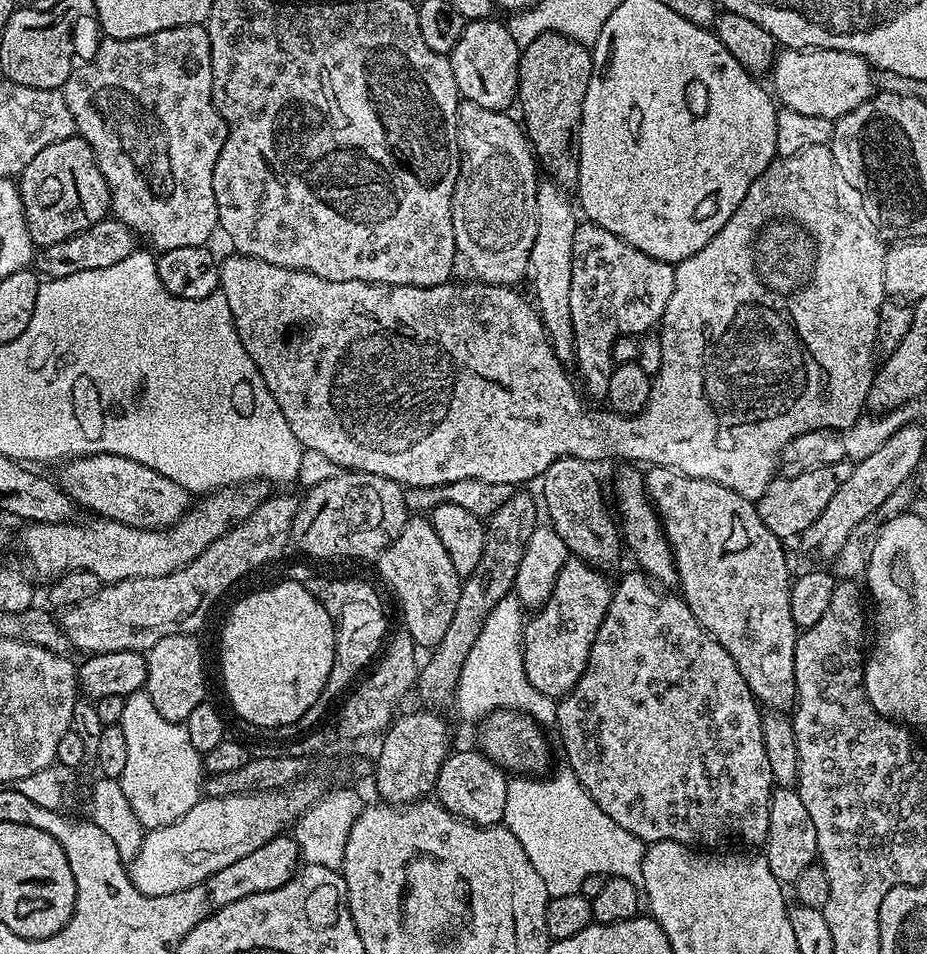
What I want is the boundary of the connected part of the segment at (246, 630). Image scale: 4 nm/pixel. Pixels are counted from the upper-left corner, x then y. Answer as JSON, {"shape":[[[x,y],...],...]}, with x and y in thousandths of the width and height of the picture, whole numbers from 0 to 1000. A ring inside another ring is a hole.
{"shape":[[[306,608],[303,612],[298,612],[294,616],[280,616],[277,621],[272,621],[269,625],[263,625],[250,637],[250,643],[246,646],[246,651],[242,654],[242,659],[237,662],[237,704],[242,708],[242,721],[246,724],[246,734],[250,737],[250,742],[263,754],[264,760],[273,759],[278,763],[299,763],[309,761],[313,757],[321,757],[339,736],[343,736],[343,727],[352,719],[352,711],[356,711],[356,698],[360,698],[362,693],[362,657],[352,644],[347,631],[334,623],[334,618],[327,611],[318,612],[315,608]]]}

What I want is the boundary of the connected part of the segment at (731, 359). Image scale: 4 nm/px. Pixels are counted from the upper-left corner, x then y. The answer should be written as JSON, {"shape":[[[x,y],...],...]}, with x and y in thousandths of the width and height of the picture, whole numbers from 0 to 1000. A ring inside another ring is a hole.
{"shape":[[[893,151],[869,153],[869,157],[861,157],[861,161],[852,161],[851,164],[844,164],[834,168],[831,175],[828,175],[826,179],[812,191],[809,195],[809,199],[805,199],[805,208],[800,208],[800,212],[796,216],[796,220],[792,220],[787,233],[783,233],[783,237],[779,237],[779,241],[775,241],[775,245],[770,245],[770,249],[766,249],[766,254],[762,254],[762,258],[757,258],[757,262],[753,262],[753,266],[749,266],[744,270],[735,273],[732,277],[728,278],[727,308],[723,308],[723,317],[718,317],[716,332],[714,332],[710,341],[710,351],[714,358],[714,384],[710,388],[710,392],[702,395],[703,408],[701,409],[701,417],[697,421],[697,426],[691,432],[684,434],[683,436],[671,436],[668,432],[661,432],[659,430],[653,431],[653,436],[638,436],[636,433],[630,432],[630,423],[626,420],[627,412],[624,410],[619,398],[619,404],[617,404],[616,396],[608,391],[612,390],[609,383],[605,382],[603,375],[598,371],[598,367],[591,357],[589,346],[583,336],[581,327],[578,326],[577,322],[575,322],[571,316],[569,319],[569,317],[557,307],[558,303],[552,300],[524,298],[521,296],[508,296],[509,298],[492,298],[493,296],[484,296],[482,298],[456,302],[455,300],[429,300],[428,298],[396,298],[389,294],[383,294],[382,296],[356,296],[352,291],[343,291],[333,285],[317,283],[316,281],[305,281],[304,279],[296,279],[291,275],[285,275],[274,268],[249,266],[250,268],[246,268],[243,273],[238,271],[236,274],[236,305],[241,306],[244,317],[248,321],[250,332],[252,333],[255,345],[257,346],[257,354],[261,354],[261,363],[265,363],[265,371],[270,371],[270,375],[274,375],[274,379],[278,384],[278,388],[283,392],[283,396],[287,400],[291,413],[296,413],[296,421],[300,421],[300,430],[304,430],[304,434],[309,434],[309,442],[313,442],[313,451],[317,451],[317,459],[321,459],[324,466],[333,475],[342,474],[347,481],[355,482],[358,486],[364,486],[361,488],[364,492],[408,497],[412,501],[423,503],[429,508],[439,509],[441,513],[443,513],[442,510],[453,512],[452,514],[476,512],[479,507],[496,505],[498,503],[519,503],[525,507],[565,509],[569,508],[565,507],[569,503],[576,503],[576,505],[581,504],[589,492],[595,485],[602,483],[602,481],[608,481],[611,478],[617,478],[619,481],[628,481],[635,484],[652,482],[655,478],[667,478],[671,481],[669,482],[671,484],[685,484],[690,488],[726,491],[736,497],[740,497],[744,501],[757,501],[758,503],[765,503],[766,505],[775,505],[779,509],[783,509],[787,514],[800,518],[800,522],[814,526],[822,522],[822,518],[826,518],[826,509],[831,509],[831,505],[839,495],[839,492],[837,492],[837,482],[839,486],[846,470],[858,457],[864,457],[871,453],[887,451],[888,449],[896,449],[899,451],[916,449],[920,442],[929,436],[930,429],[933,427],[936,414],[939,413],[941,397],[945,395],[945,385],[947,382],[947,362],[945,360],[947,333],[949,332],[949,326],[951,325],[951,321],[956,313],[954,297],[951,296],[951,283],[956,283],[955,263],[955,253],[939,233],[939,229],[934,229],[934,216],[930,216],[930,203],[926,203],[926,199],[921,195],[917,195],[917,191],[913,191],[913,187],[908,187],[908,178],[904,178],[904,170],[900,170],[900,161]],[[327,340],[328,365],[323,365],[317,357],[311,356],[311,347],[313,347],[314,344],[324,344]]]}

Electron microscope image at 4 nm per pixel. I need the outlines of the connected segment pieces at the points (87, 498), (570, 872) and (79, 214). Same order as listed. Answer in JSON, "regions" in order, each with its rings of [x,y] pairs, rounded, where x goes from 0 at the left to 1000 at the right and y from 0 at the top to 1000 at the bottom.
{"regions":[[[[107,474],[100,478],[81,478],[64,487],[65,512],[78,523],[79,529],[100,537],[109,545],[132,547],[146,553],[178,553],[197,541],[205,530],[205,517],[192,505],[183,505],[179,497],[170,497],[145,480]]],[[[605,803],[600,810],[598,809],[590,816],[571,816],[564,811],[553,812],[546,824],[546,849],[542,861],[543,867],[548,868],[550,874],[559,878],[559,883],[563,883],[563,891],[567,891],[585,925],[589,925],[592,940],[625,935],[638,918],[647,918],[646,920],[666,918],[675,920],[681,927],[694,928],[693,906],[696,882],[680,874],[680,870],[671,870],[671,866],[667,866],[667,862],[662,862],[658,853],[650,851],[645,841],[636,836],[628,820],[624,820],[616,805]]],[[[85,140],[50,153],[50,157],[45,157],[32,169],[32,174],[22,179],[19,196],[24,208],[24,220],[28,224],[28,235],[32,241],[32,249],[36,257],[43,260],[58,258],[58,254],[67,254],[101,237],[101,233],[113,230],[118,225],[121,213],[117,202],[117,192],[106,174],[101,157]]]]}

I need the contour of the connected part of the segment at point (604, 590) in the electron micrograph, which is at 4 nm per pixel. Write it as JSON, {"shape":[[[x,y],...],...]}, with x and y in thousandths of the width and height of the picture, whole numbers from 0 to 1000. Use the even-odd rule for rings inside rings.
{"shape":[[[615,585],[606,593],[598,611],[595,625],[587,634],[577,638],[565,651],[565,701],[567,711],[572,711],[572,719],[576,723],[585,723],[585,727],[597,732],[606,732],[628,711],[632,702],[632,694],[636,690],[636,677],[641,677],[641,669],[645,665],[645,656],[649,656],[649,648],[654,648],[654,639],[660,630],[661,613],[656,612],[653,601],[630,587]]]}

